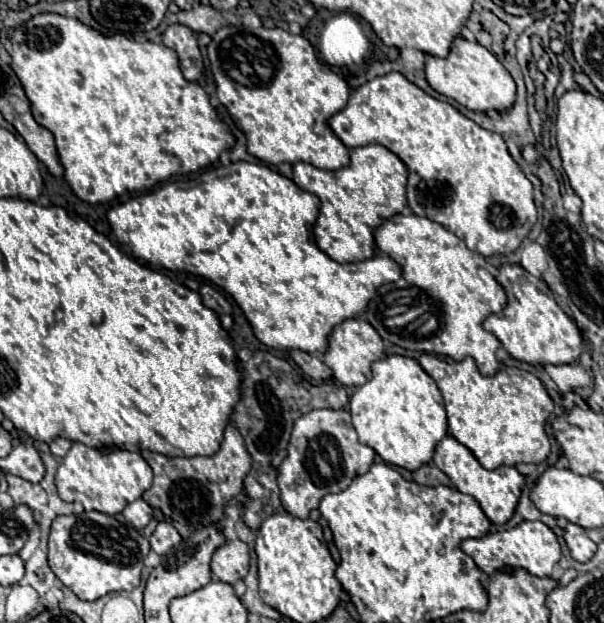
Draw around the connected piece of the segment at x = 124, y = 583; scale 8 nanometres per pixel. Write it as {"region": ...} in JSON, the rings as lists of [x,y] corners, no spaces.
{"region":[[[89,511],[81,515],[61,515],[49,533],[49,567],[59,581],[79,599],[97,601],[115,591],[131,591],[141,581],[143,561],[151,545],[133,525],[121,523],[111,515]]]}

